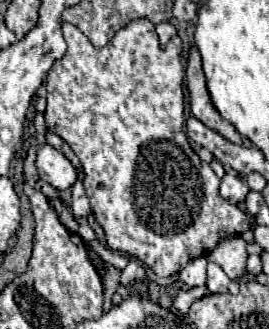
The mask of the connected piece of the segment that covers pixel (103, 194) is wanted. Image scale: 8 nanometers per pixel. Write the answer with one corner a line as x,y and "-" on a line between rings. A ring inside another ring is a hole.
149,19
131,21
101,49
93,47
71,23
63,23
61,31
67,41
67,53
53,63
47,75
45,125
79,157
85,169
85,191
95,219
105,231
107,245
137,257
157,275
167,277
179,273
191,259
207,255
217,241
251,229
247,213
219,195
219,177
209,163
197,157
183,131
185,69
181,63
181,39
173,37
161,47
155,25

